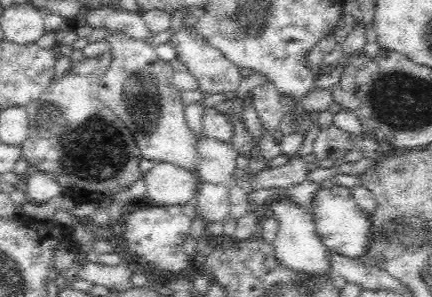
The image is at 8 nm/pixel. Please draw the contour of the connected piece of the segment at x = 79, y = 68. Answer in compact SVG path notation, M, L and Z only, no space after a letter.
M103 53L100 56L96 56L93 58L84 58L81 61L78 61L73 67L63 75L60 79L53 79L50 85L45 90L45 93L37 99L37 101L33 101L26 106L28 112L28 119L30 122L30 135L25 139L25 142L22 144L22 155L27 160L29 166L37 167L39 172L50 173L55 179L60 183L63 189L67 188L67 191L73 195L73 197L77 197L77 203L99 203L103 199L107 197L113 196L114 193L125 190L130 185L133 185L137 179L143 175L141 169L139 168L139 164L143 157L137 148L135 139L133 135L127 130L127 127L121 122L113 113L103 106L103 103L99 100L99 87L101 87L102 78L109 69L109 65L111 65L111 54Z

